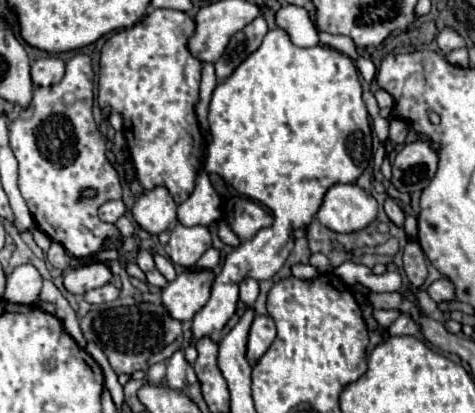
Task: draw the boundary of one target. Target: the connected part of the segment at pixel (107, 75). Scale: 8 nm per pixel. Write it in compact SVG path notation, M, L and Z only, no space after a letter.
M152 10L136 26L112 34L100 56L98 70L98 102L102 112L118 112L124 118L124 136L130 150L136 176L146 190L154 186L166 186L172 198L180 204L194 190L196 172L202 164L204 138L196 120L196 100L202 62L188 50L188 40L196 32L196 22L180 10Z

